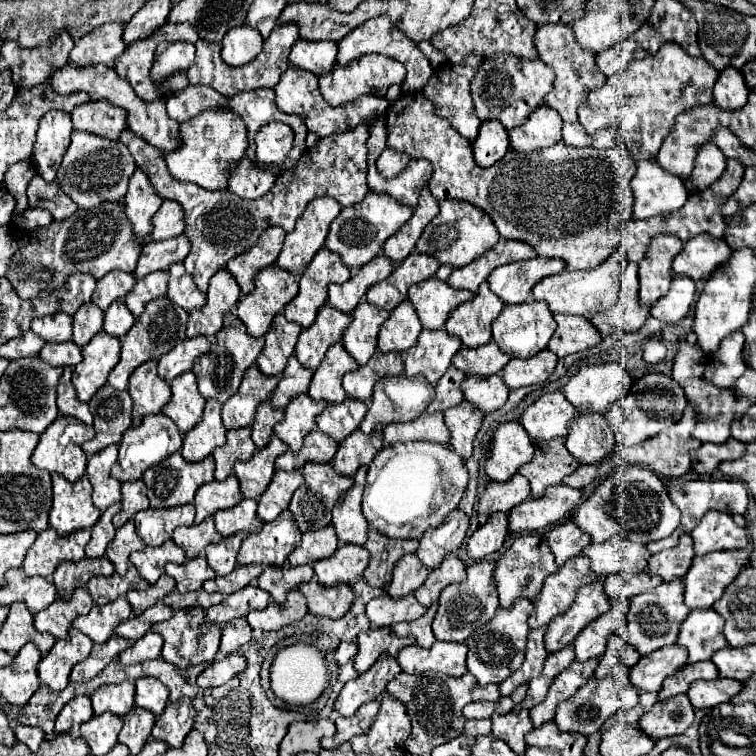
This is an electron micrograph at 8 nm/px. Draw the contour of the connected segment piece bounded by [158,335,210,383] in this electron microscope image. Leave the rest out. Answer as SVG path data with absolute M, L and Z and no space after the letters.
M202 335L178 343L172 351L168 351L166 355L162 355L158 359L158 375L164 381L172 383L174 377L178 377L186 371L192 371L194 361L200 355L204 355L208 349L210 349L210 339L202 337Z

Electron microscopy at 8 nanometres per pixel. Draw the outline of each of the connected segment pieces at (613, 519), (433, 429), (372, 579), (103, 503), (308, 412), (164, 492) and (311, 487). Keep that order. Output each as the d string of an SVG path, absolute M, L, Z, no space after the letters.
M630 467L622 475L616 475L616 479L614 475L604 479L596 491L578 507L574 523L592 537L592 543L602 543L614 535L622 535L630 541L646 545L650 541L672 535L680 523L680 511L670 501L668 489L656 477L656 473L642 467Z
M422 413L418 419L410 423L390 423L384 427L384 443L396 441L432 441L442 443L444 447L450 445L448 441L448 427L444 423L442 413Z
M368 531L368 541L364 545L370 551L370 565L364 571L364 579L372 587L388 587L392 579L392 571L396 563L408 555L416 553L420 547L418 539L390 539L386 535L380 535L378 531Z
M110 445L110 447L94 453L86 465L86 475L94 487L92 501L100 511L106 511L106 507L114 505L114 503L120 503L120 497L122 497L120 481L110 475L110 467L114 465L116 457L118 457L118 447Z
M306 393L292 399L284 413L284 421L274 425L274 435L280 437L296 453L302 449L304 437L314 429L316 417L326 409L324 401L312 401Z
M180 453L170 455L170 459L154 465L152 469L148 469L142 477L142 481L148 487L148 499L150 499L150 507L154 509L164 509L164 507L176 507L176 505L186 505L192 503L198 487L202 487L204 483L214 481L214 459L202 459L198 463L188 463L182 459Z
M306 463L306 467L302 467L302 475L304 475L304 485L294 493L288 509L292 511L298 527L302 533L306 531L316 531L316 529L322 529L326 525L330 525L330 511L334 507L334 503L338 501L338 497L348 491L354 483L352 477L346 477L346 475L338 475L330 463Z

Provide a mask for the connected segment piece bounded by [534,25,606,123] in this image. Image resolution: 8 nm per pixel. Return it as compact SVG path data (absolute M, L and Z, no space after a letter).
M542 25L538 27L534 35L534 43L540 53L540 61L544 61L548 67L554 69L556 79L552 91L544 97L546 105L560 113L562 121L576 123L578 121L578 107L586 103L586 95L590 91L596 91L602 87L606 77L596 67L596 55L592 51L586 51L576 39L570 29L570 25Z

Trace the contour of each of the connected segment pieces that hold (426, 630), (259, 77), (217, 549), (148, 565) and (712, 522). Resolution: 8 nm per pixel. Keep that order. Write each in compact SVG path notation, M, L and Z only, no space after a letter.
M432 603L432 605L428 607L428 611L426 611L420 619L410 621L410 623L398 623L398 625L394 625L394 627L392 627L394 633L396 633L398 637L410 637L410 635L414 635L420 647L430 649L432 643L436 641L436 639L434 639L434 633L432 633L432 621L434 621L436 609L438 609L438 603Z
M286 23L286 25L276 25L272 35L264 41L264 49L262 53L242 65L242 67L230 67L222 61L220 52L221 45L217 43L208 43L208 41L198 41L196 43L196 59L188 69L188 79L190 85L208 85L212 89L216 89L218 93L226 95L228 99L244 93L244 91L254 91L254 89L262 89L262 87L274 87L280 81L280 75L288 69L288 53L292 49L292 45L298 41L298 27L294 27L294 23Z
M242 531L242 533L236 533L232 539L224 537L220 543L206 547L208 565L216 571L216 575L230 575L230 571L234 571L236 555L244 539L246 539L246 533Z
M166 541L162 547L146 547L144 551L130 555L130 563L148 583L154 583L164 573L164 565L170 561L178 565L186 561L182 547L178 547L174 541Z
M708 511L690 535L694 539L696 555L750 547L748 531L744 527L738 527L724 511Z

